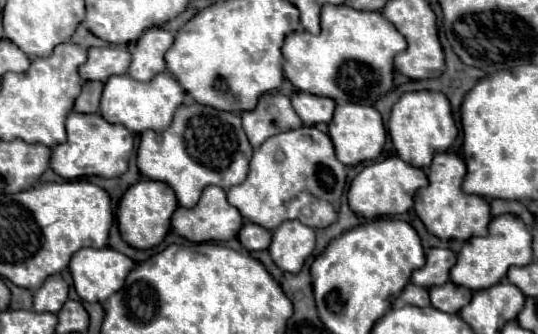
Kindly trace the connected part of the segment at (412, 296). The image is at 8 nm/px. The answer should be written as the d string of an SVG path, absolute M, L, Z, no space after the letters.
M410 282L410 284L406 284L406 288L402 290L402 294L398 296L394 305L399 308L405 305L430 306L428 290L426 290L426 288L420 288L420 286L414 286L414 284Z

